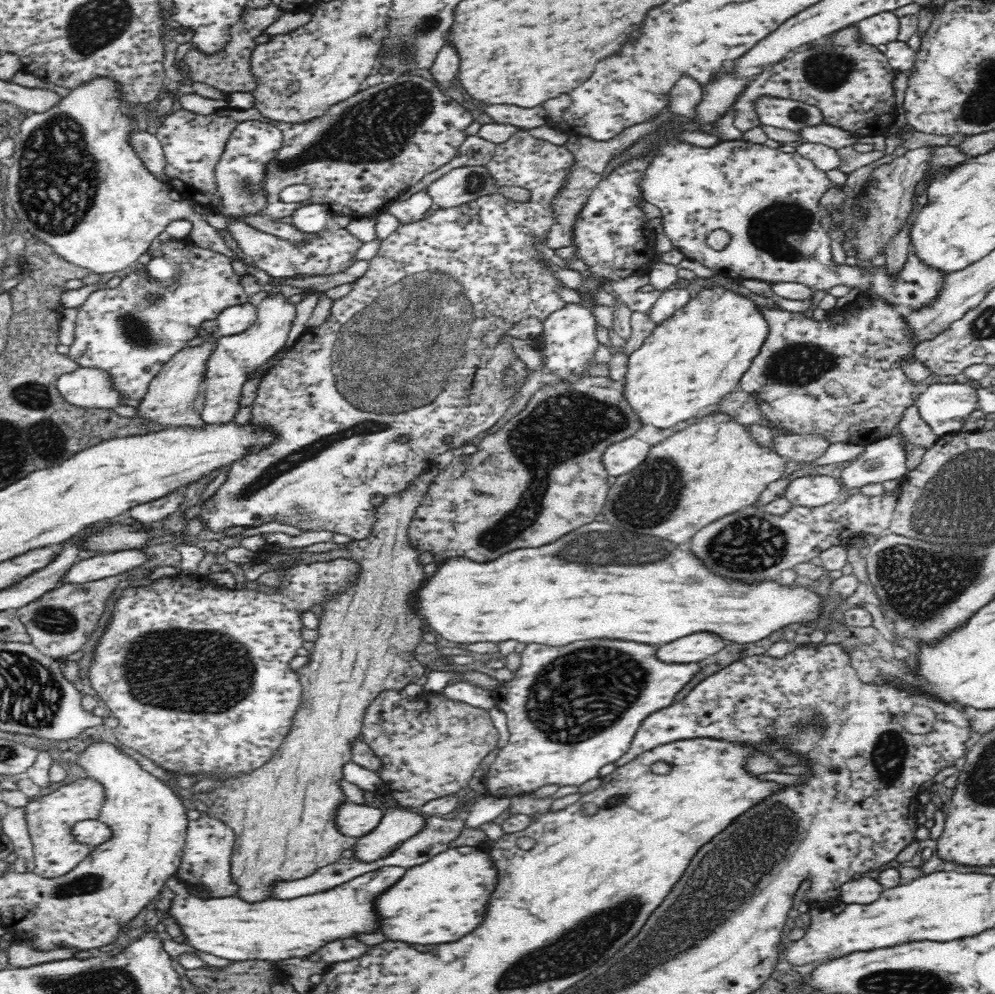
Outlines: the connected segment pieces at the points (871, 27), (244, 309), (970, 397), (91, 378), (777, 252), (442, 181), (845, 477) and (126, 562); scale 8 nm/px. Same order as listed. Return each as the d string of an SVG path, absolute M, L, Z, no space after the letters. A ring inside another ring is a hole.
M883 12L858 23L859 39L864 44L886 47L897 40L899 35L899 17L895 12Z
M250 303L229 306L225 308L216 318L219 336L232 336L246 332L257 319L257 306Z
M935 383L922 388L914 405L918 407L921 419L936 437L951 435L962 431L970 414L979 408L979 391L966 383Z
M80 368L67 370L57 377L55 387L59 390L62 398L77 407L110 409L124 404L119 392L114 392L109 384L109 378L104 371L96 368Z
M676 137L661 144L648 166L637 180L637 188L644 201L660 208L663 232L671 240L673 248L680 250L685 258L700 262L706 268L730 278L764 280L769 283L800 283L812 290L827 291L832 286L844 284L850 288L860 288L863 294L874 292L890 305L904 305L916 308L928 304L937 295L945 275L930 271L928 267L910 252L908 262L898 276L888 276L885 267L860 267L858 265L837 265L830 252L830 236L824 229L824 208L818 203L834 183L826 171L803 158L795 151L793 154L768 148L764 144L753 144L746 140L722 141L711 148L702 148L681 142ZM723 229L730 234L730 242L720 251L706 243L708 234Z
M463 166L453 168L433 181L426 190L433 203L440 208L454 208L459 204L476 200L480 196L501 193L506 198L526 202L528 190L518 186L500 186L487 166Z
M902 434L865 445L864 450L841 471L840 481L846 490L870 483L892 482L907 473L906 452L908 445Z
M124 550L114 554L92 556L70 566L58 587L104 580L142 566L149 556L141 550Z

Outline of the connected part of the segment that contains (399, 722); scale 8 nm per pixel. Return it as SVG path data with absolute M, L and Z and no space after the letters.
M385 689L372 700L361 735L381 762L375 773L384 784L377 794L413 810L467 786L499 737L487 710L453 700L443 692L408 698L400 689Z

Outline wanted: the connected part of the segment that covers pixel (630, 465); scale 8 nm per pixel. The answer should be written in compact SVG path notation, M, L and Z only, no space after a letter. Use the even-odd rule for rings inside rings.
M632 436L608 446L602 453L601 461L608 475L618 477L632 472L644 462L649 449L648 443Z

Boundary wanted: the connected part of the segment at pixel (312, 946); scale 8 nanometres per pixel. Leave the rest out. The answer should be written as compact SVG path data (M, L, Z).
M383 866L374 872L358 876L356 880L350 880L348 884L336 886L326 892L286 900L272 898L264 900L264 904L246 904L237 896L214 897L210 900L194 898L188 894L186 884L176 873L165 882L165 886L169 890L175 890L176 898L171 908L172 917L176 917L176 923L182 925L184 935L188 937L188 944L194 949L232 961L252 959L278 961L288 960L288 958L308 958L330 942L348 940L348 938L356 938L362 934L382 932L382 918L378 916L376 900L386 890L370 890L370 888L392 888L400 882L400 878L406 871L406 868L399 866Z

